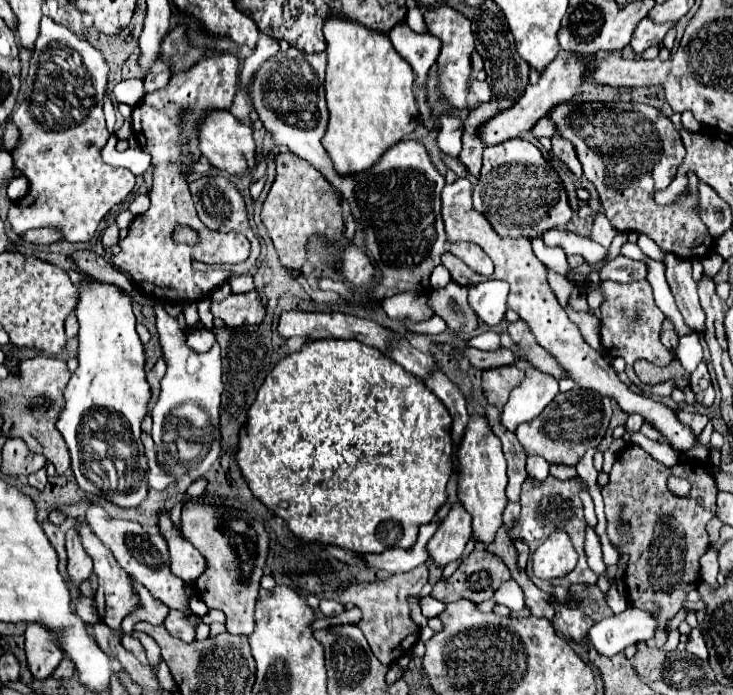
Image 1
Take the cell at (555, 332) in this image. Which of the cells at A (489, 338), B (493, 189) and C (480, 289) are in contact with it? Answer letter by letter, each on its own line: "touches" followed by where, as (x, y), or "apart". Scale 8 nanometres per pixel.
A: apart
B: touches (491, 222)
C: touches (508, 286)

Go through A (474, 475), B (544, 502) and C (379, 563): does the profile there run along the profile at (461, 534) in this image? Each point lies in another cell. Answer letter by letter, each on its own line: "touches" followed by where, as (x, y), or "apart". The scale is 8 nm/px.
A: touches (470, 516)
B: apart
C: touches (429, 540)

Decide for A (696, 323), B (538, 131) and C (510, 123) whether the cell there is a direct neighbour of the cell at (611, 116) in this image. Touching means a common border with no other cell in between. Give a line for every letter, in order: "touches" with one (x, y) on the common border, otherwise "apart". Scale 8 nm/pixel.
A: touches (679, 256)
B: touches (554, 124)
C: touches (556, 105)

